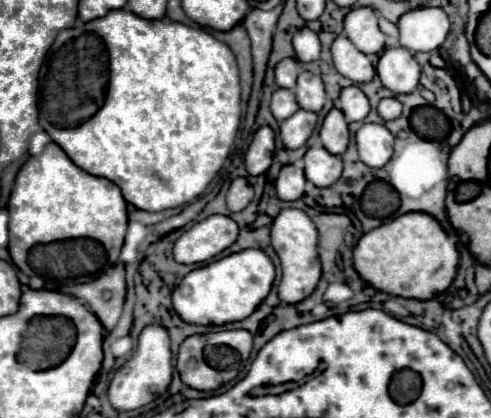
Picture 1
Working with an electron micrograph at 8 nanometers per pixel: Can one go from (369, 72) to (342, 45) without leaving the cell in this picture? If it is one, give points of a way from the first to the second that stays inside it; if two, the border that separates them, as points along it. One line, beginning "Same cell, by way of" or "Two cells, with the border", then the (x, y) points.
Same cell, by way of (365, 72)

